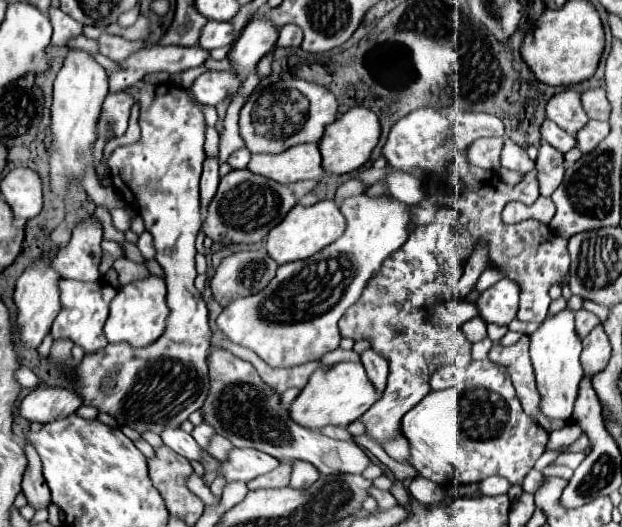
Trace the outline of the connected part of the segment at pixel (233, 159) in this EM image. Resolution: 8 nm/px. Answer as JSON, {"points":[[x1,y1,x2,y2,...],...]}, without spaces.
{"points":[[246,146,244,148,240,148,240,150,236,150,230,158,228,158,228,164,234,168,234,170,240,170,240,168,246,168,248,166,248,162,250,162,250,150,246,150]]}

